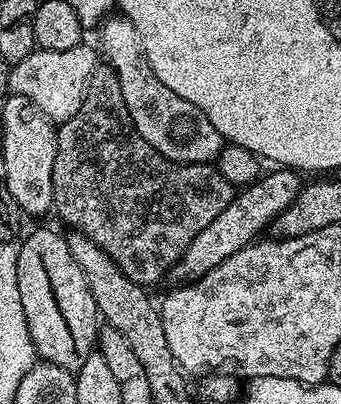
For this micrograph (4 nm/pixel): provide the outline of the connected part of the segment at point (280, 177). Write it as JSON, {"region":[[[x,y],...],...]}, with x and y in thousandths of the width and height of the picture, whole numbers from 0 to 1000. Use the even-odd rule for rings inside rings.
{"region":[[[801,418],[792,433],[768,431],[751,453],[698,470],[666,517],[654,517],[654,527],[642,527],[642,537],[630,537],[630,547],[619,547],[619,557],[607,557],[607,567],[595,567],[595,577],[584,577],[560,606],[548,606],[543,629],[504,666],[504,688],[519,688],[519,696],[563,696],[619,676],[630,656],[666,646],[666,636],[701,626],[701,616],[745,599],[768,579],[762,572],[774,562],[780,569],[818,537],[818,527],[830,527],[830,517],[842,517],[842,507],[877,488],[886,460],[889,443],[874,426],[856,418]]]}

